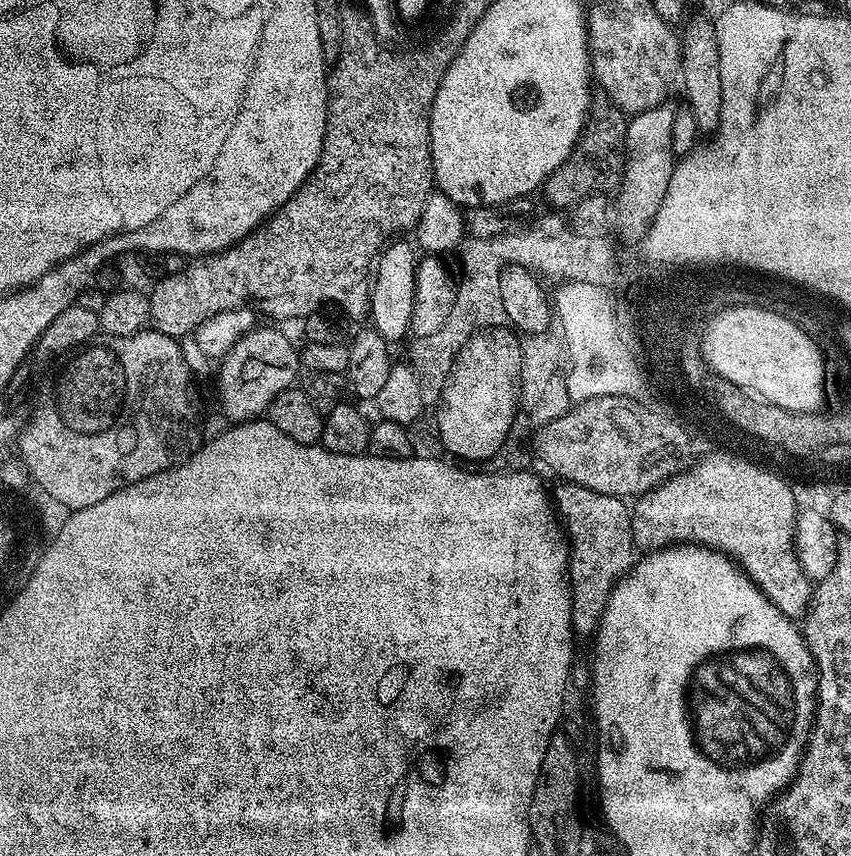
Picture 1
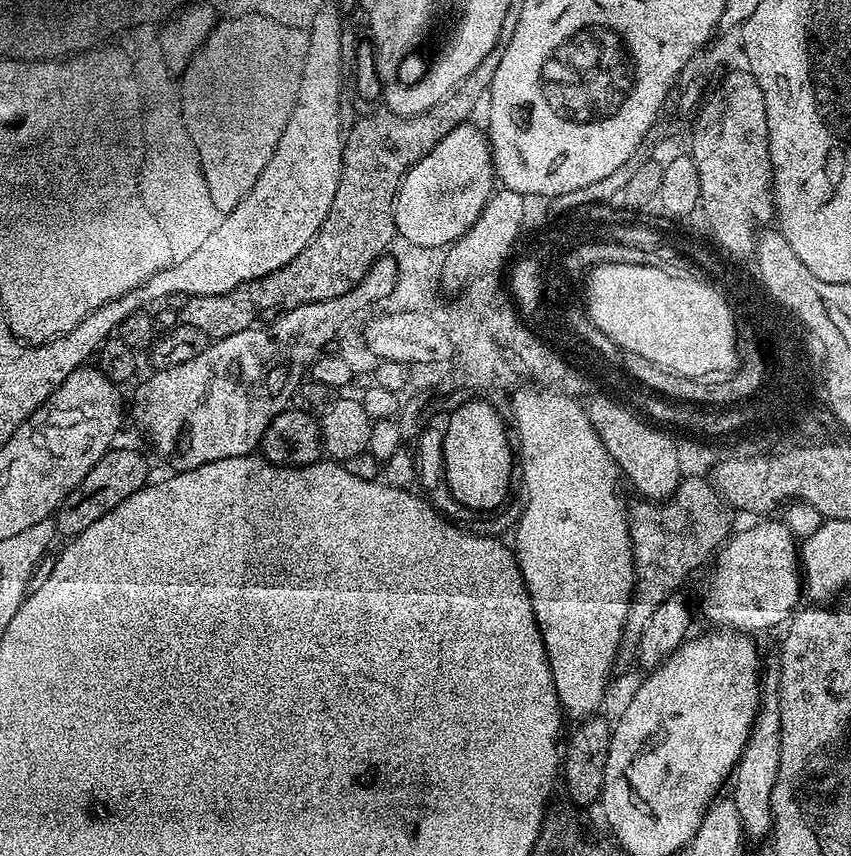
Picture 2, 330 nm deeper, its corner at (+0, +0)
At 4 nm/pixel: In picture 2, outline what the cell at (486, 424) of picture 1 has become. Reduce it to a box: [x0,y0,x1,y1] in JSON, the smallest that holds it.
[444,404,508,508]

